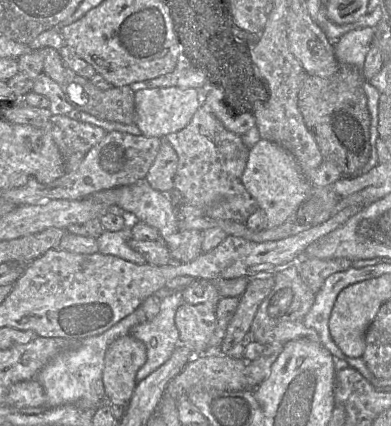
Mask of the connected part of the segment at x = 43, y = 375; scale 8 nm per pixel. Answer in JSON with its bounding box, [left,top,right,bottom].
[36,312,137,409]

